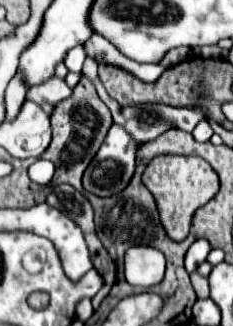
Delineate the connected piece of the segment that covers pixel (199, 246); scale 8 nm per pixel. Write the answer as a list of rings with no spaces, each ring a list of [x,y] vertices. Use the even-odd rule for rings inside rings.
[[[197,239],[197,241],[189,247],[189,251],[187,251],[187,255],[185,255],[185,269],[187,269],[187,273],[193,273],[203,261],[207,261],[207,255],[209,255],[211,249],[213,249],[213,247],[209,245],[209,241]]]

